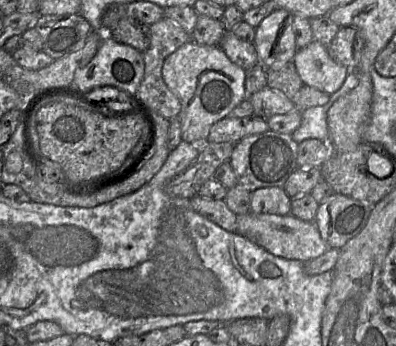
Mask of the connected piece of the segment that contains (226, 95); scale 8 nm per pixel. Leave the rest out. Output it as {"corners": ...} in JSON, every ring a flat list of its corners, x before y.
{"corners":[[192,39,170,54,164,61,162,77,178,97,181,110,181,138,193,145,206,142,210,128,246,98,246,71,231,62,220,46,200,45]]}

